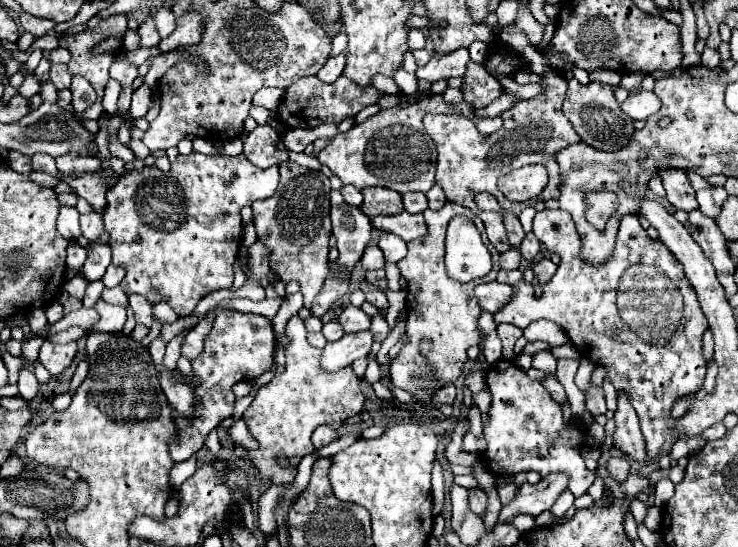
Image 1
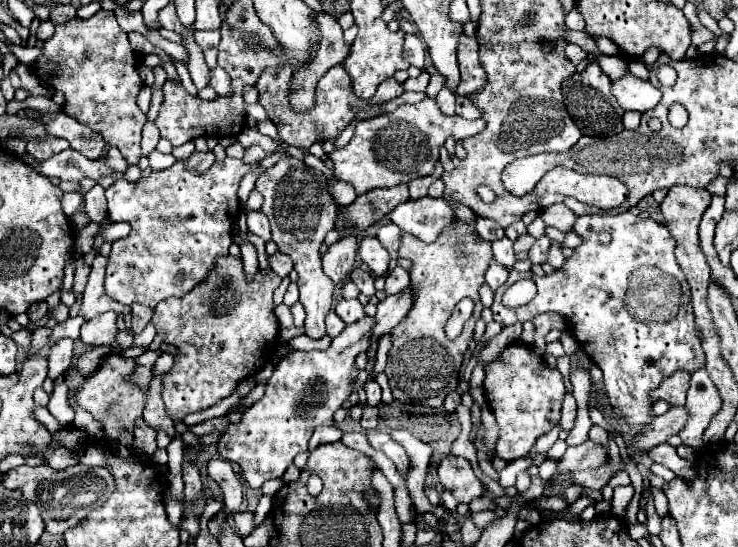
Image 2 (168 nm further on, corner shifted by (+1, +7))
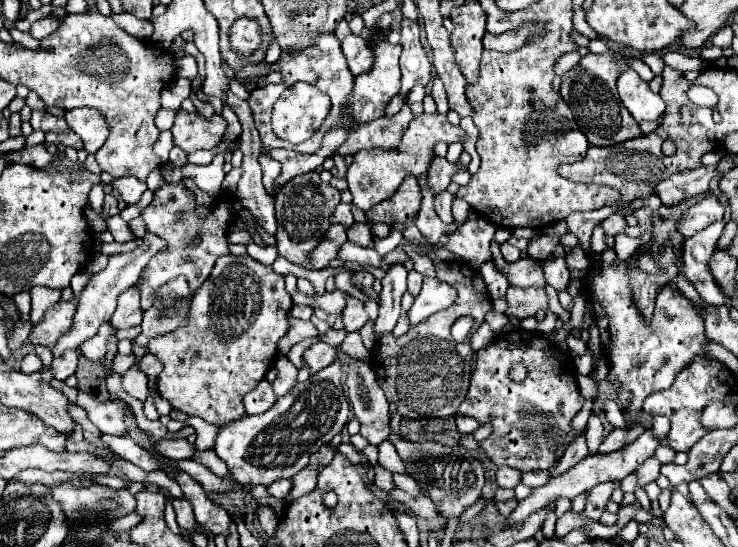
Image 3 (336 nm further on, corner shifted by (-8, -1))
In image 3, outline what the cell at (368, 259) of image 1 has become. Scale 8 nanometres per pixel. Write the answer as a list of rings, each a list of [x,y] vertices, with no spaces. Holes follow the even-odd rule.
[[[353,242],[343,244],[343,248],[339,248],[337,258],[343,262],[351,262],[351,264],[359,264],[359,266],[379,266],[379,256],[373,248],[361,248]]]

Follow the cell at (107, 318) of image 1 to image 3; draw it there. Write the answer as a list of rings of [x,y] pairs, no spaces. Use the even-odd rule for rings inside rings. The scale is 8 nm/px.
[[[103,324],[99,332],[91,338],[85,340],[79,346],[79,354],[87,360],[103,360],[105,358],[105,348],[107,348],[107,338],[111,336],[111,324]]]

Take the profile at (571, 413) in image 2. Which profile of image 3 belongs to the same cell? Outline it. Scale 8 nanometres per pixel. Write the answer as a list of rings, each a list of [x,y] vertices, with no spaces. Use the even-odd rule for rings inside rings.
[[[579,436],[563,454],[561,462],[551,470],[551,476],[559,476],[563,472],[567,472],[567,468],[573,468],[581,458],[587,456],[587,444],[585,444],[585,436]]]

